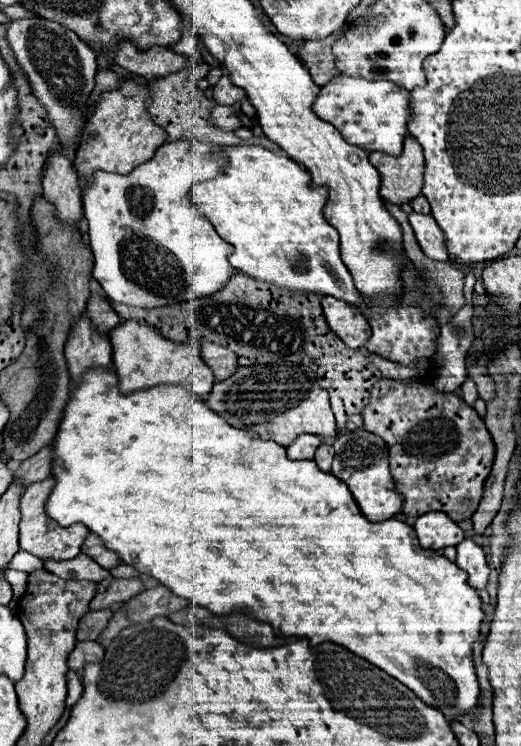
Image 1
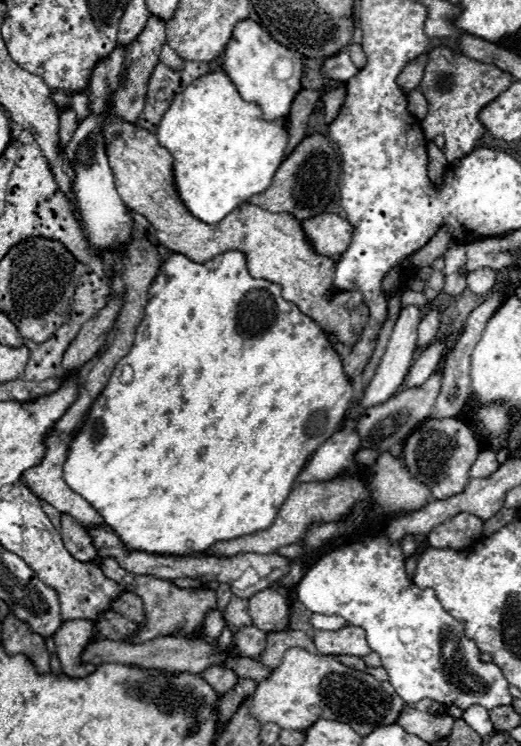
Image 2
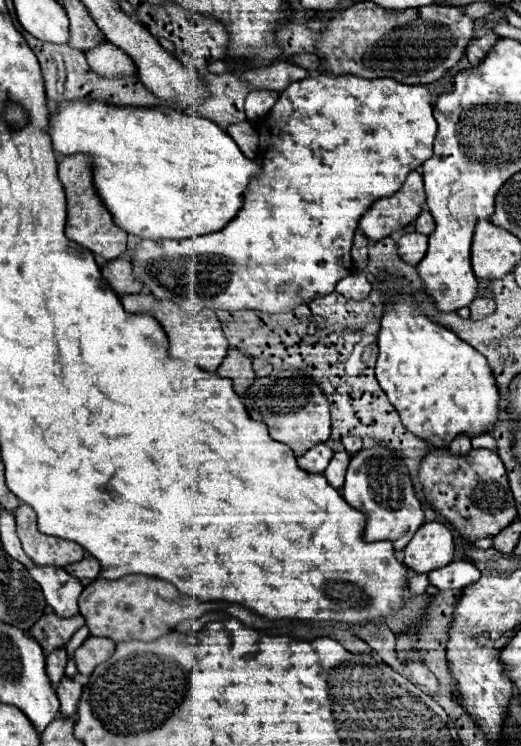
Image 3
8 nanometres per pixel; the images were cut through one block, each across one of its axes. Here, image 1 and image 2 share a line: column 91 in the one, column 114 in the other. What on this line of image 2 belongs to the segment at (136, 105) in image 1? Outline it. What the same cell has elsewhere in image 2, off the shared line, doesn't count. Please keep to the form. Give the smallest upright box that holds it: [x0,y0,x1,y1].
[104,118,368,348]

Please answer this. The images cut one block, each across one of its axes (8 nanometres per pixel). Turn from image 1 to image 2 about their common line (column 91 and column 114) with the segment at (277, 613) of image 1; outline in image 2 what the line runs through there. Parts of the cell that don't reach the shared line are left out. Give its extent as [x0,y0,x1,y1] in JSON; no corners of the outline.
[64,250,354,556]

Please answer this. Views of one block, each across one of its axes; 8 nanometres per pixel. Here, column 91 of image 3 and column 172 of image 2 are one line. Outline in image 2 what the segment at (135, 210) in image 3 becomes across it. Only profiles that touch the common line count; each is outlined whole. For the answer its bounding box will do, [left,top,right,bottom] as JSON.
[156,70,288,224]

